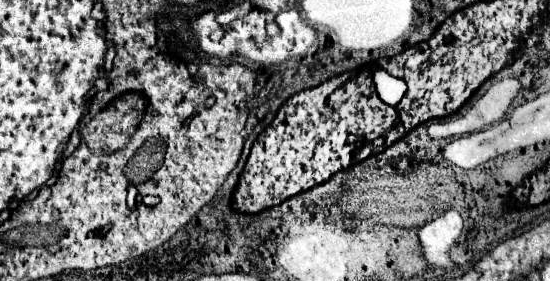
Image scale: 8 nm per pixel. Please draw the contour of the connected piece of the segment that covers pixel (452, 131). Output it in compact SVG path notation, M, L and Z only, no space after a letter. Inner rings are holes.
M516 78L494 82L488 88L488 92L484 92L480 100L470 104L470 108L464 114L434 120L428 126L428 136L430 138L452 138L452 136L462 136L462 134L484 130L486 126L504 118L518 90L520 90L520 82Z

